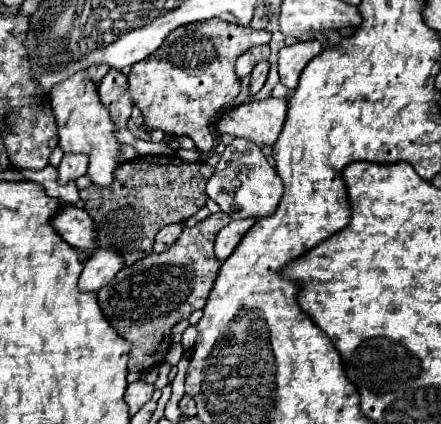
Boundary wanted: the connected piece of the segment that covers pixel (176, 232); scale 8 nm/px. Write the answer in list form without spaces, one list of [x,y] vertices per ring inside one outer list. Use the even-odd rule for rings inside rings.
[[[176,222],[176,224],[164,226],[164,228],[158,232],[158,236],[156,236],[154,252],[164,252],[164,250],[168,250],[168,248],[174,244],[174,240],[182,234],[182,230],[184,230],[184,228],[186,228],[186,224],[184,224],[184,222]]]

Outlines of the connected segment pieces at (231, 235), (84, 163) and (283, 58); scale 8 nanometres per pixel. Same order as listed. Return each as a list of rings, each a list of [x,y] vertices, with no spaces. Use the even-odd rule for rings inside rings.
[[[248,218],[248,220],[232,220],[226,228],[222,228],[216,236],[216,246],[214,246],[214,254],[220,262],[224,262],[232,252],[234,248],[240,244],[240,240],[244,238],[244,234],[252,228],[256,220]]]
[[[64,154],[60,166],[60,182],[70,182],[70,180],[78,180],[80,176],[84,176],[88,172],[88,156],[86,154]]]
[[[308,40],[308,42],[298,42],[294,46],[284,46],[278,52],[278,72],[280,72],[280,82],[294,90],[298,86],[300,72],[304,66],[316,58],[322,52],[322,44],[318,40]]]

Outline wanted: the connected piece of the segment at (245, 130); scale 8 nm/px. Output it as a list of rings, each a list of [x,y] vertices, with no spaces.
[[[250,98],[248,102],[224,112],[218,118],[216,128],[222,134],[246,138],[258,148],[268,144],[272,146],[282,132],[288,108],[286,104],[286,98]]]

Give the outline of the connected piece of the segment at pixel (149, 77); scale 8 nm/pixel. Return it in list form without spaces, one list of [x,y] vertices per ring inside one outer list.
[[[212,18],[182,26],[180,34],[190,36],[168,44],[158,56],[132,66],[128,74],[128,90],[148,128],[164,130],[174,136],[190,136],[196,148],[206,154],[214,148],[212,122],[216,114],[240,92],[240,78],[234,72],[238,56],[252,46],[270,42],[272,32],[232,26]]]

